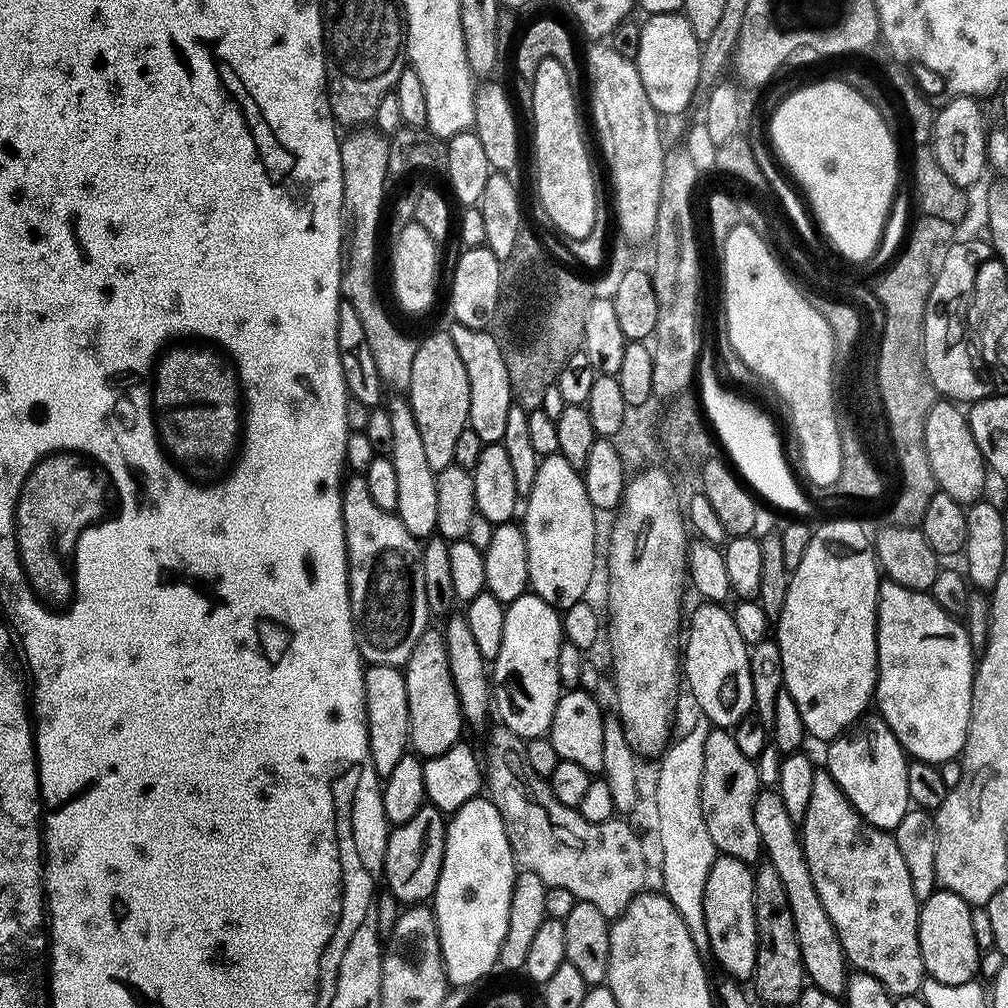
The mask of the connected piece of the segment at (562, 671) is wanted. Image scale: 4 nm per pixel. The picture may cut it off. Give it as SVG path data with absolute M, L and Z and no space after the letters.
M529 594L507 605L502 650L494 662L494 704L500 707L503 727L526 741L547 737L562 695L560 680L565 689L575 689L584 662L586 666L585 653L566 643L561 613L541 596Z

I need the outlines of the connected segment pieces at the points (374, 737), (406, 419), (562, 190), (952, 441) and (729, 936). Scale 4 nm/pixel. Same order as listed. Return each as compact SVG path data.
M381 664L369 667L364 674L364 704L368 707L368 737L374 770L381 778L387 778L410 752L410 706L403 671Z
M396 398L393 404L387 405L390 419L394 421L394 450L390 457L394 471L398 473L398 506L395 515L399 516L406 530L410 532L417 542L427 542L438 532L438 486L436 474L426 459L426 449L422 443L422 433L418 431L418 422L414 418L414 410L411 403L404 398Z
M547 60L538 66L536 79L531 81L532 116L536 119L536 184L540 187L540 204L552 224L569 241L589 238L595 226L596 176L592 173L592 160L584 145L584 132L580 129L580 112L576 109L577 89L570 82L562 62Z
M937 401L927 418L926 444L937 487L959 504L971 506L977 503L983 497L988 467L974 441L967 415L951 401Z
M720 856L712 868L710 878L706 882L706 940L712 943L712 952L716 955L721 966L729 972L731 979L736 982L751 981L758 966L758 950L760 949L760 935L756 925L756 872L742 862L729 856Z

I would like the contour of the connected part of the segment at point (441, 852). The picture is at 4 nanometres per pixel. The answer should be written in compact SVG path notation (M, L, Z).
M426 806L410 822L391 829L382 876L388 879L387 891L394 894L400 905L424 906L435 897L446 858L448 825L445 813Z

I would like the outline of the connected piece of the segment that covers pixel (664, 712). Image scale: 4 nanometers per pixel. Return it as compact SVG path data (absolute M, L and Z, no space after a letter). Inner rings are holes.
M652 468L641 471L640 476L631 481L624 489L624 499L618 509L616 525L613 528L613 538L606 551L606 557L609 562L610 572L610 592L608 612L612 616L612 658L610 654L610 666L612 662L611 675L617 684L618 698L620 707L618 709L621 724L625 730L625 736L629 740L637 757L656 756L663 757L670 747L672 736L672 711L676 708L676 695L682 688L682 628L680 632L680 611L684 608L684 584L686 588L686 577L688 575L688 549L690 547L689 525L686 523L685 513L680 513L680 504L676 501L676 496L672 493L672 480L664 468Z

